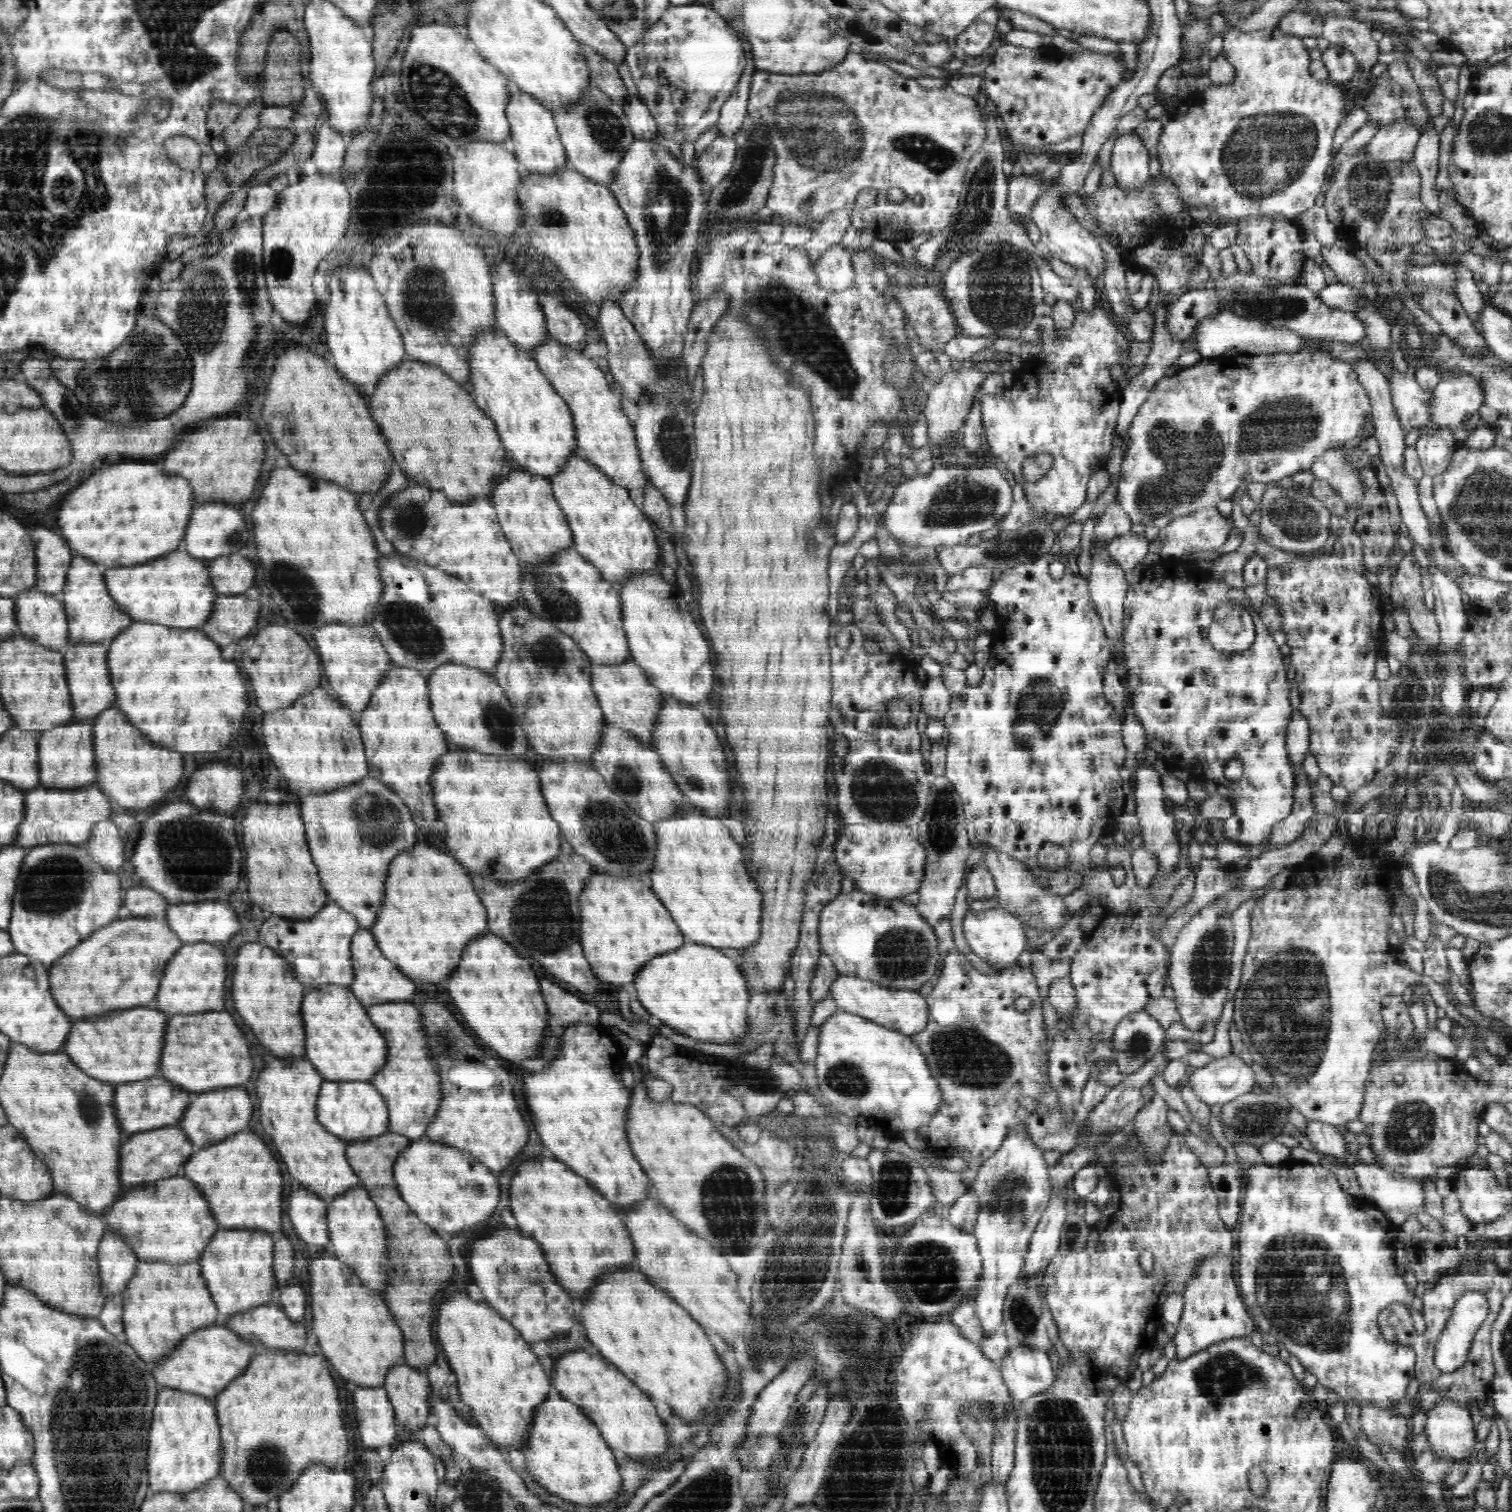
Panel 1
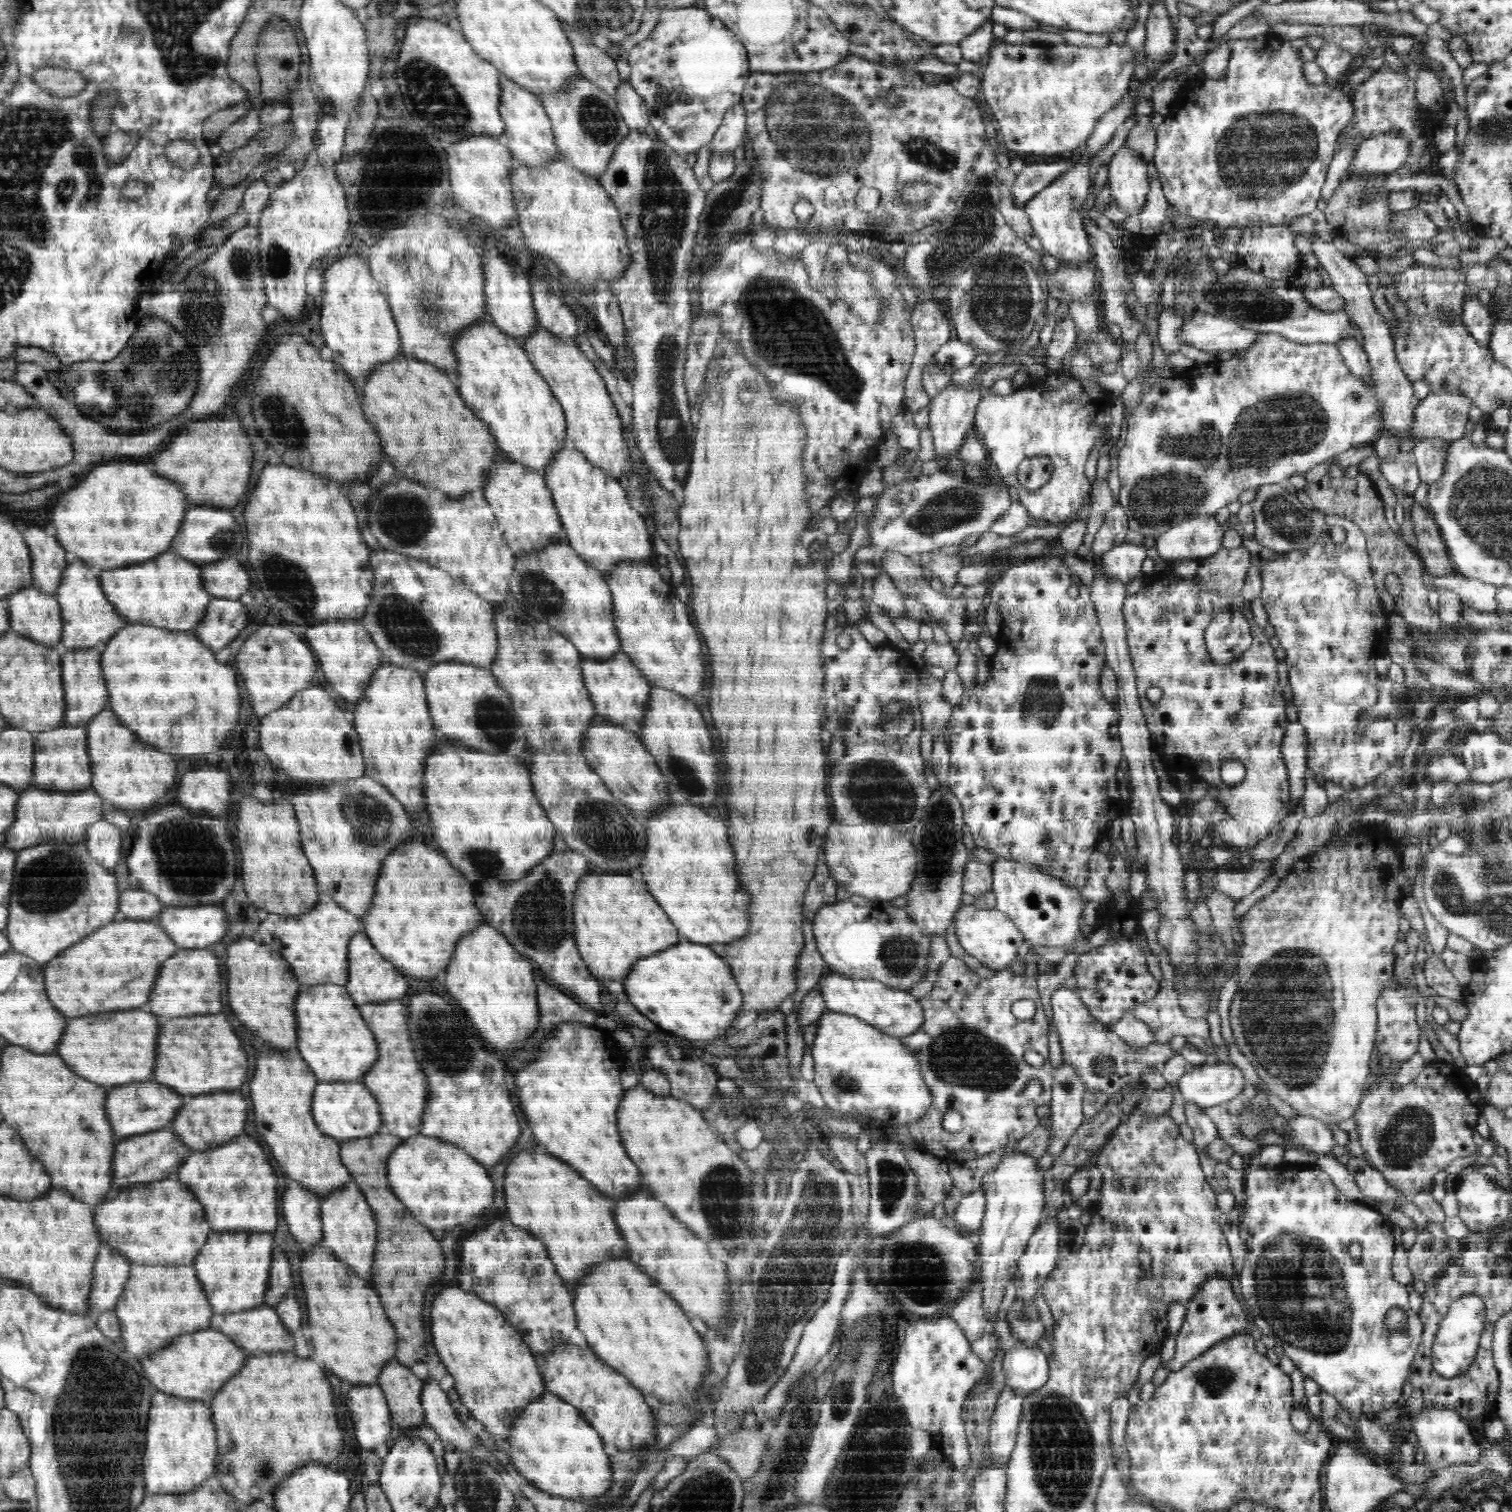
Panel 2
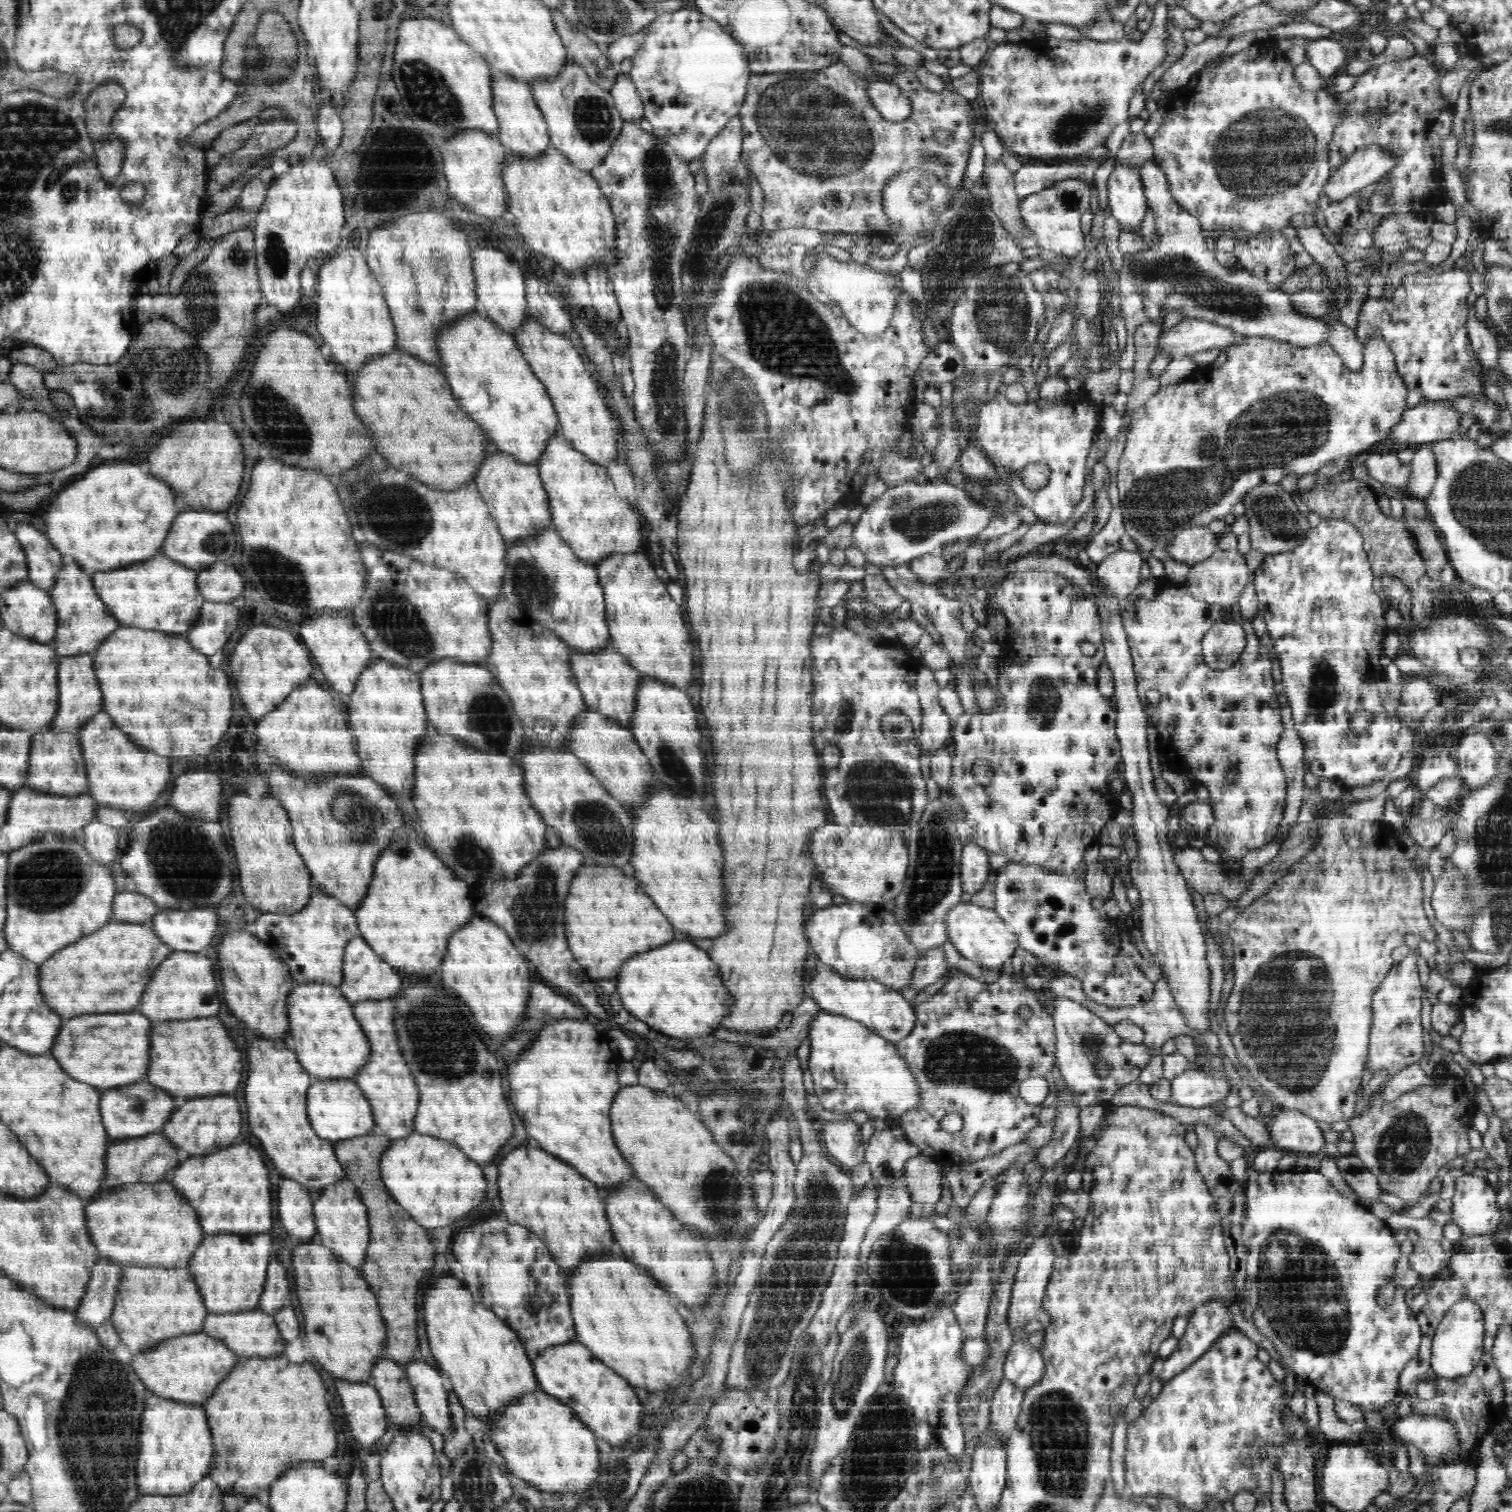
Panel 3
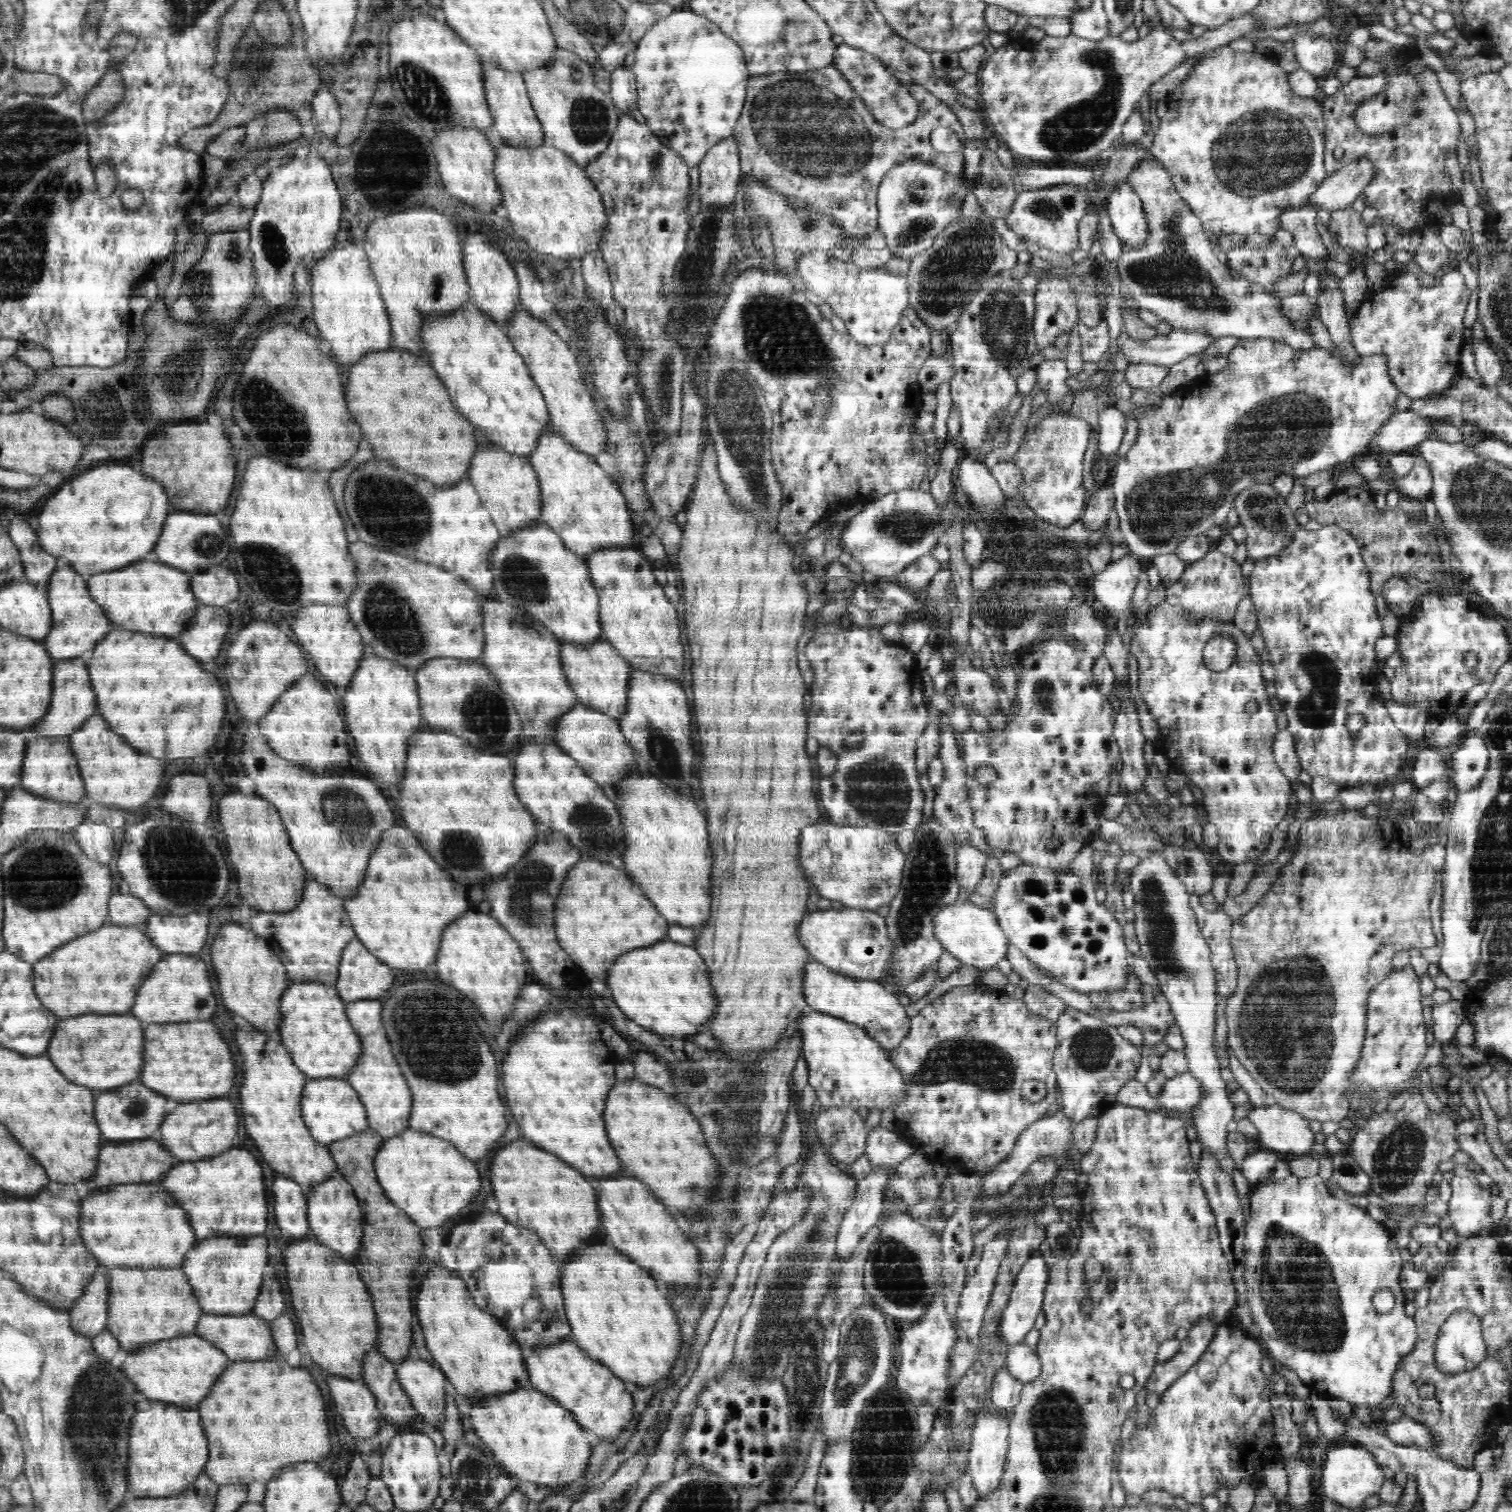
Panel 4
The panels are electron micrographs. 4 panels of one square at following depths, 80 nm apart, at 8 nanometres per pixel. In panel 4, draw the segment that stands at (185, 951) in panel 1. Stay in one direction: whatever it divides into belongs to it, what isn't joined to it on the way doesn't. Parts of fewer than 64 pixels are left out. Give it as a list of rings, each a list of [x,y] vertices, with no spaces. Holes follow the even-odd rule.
[[[164,954],[158,968],[146,978],[142,992],[134,1000],[134,1016],[142,1022],[186,1022],[186,1020],[208,1020],[216,1010],[216,1000],[212,992],[212,982],[208,976],[208,966],[200,958],[184,954]]]

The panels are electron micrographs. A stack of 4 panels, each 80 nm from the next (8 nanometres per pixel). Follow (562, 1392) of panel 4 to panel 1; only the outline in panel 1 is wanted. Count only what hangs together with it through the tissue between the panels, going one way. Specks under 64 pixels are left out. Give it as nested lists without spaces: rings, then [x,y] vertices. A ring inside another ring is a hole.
[[[576,1350],[566,1354],[556,1362],[552,1371],[552,1383],[562,1398],[577,1404],[581,1410],[597,1425],[604,1440],[611,1449],[622,1450],[627,1456],[632,1458],[650,1458],[650,1456],[660,1456],[668,1448],[668,1430],[664,1421],[657,1413],[658,1404],[638,1388],[617,1366],[606,1360],[600,1354],[585,1350]]]

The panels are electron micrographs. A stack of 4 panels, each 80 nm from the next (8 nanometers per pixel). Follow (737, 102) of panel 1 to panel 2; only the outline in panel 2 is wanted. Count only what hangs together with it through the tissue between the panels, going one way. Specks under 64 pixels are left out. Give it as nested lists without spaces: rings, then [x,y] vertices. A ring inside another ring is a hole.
[[[736,104],[732,106],[726,114],[724,120],[715,132],[711,140],[710,150],[711,154],[719,154],[719,156],[726,156],[726,154],[733,154],[734,150],[742,144],[744,134],[747,130],[747,118],[743,104]]]

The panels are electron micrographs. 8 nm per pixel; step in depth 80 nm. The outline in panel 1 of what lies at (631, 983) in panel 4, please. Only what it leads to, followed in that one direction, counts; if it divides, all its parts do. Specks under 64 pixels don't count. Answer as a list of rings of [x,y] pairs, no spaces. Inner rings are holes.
[[[686,944],[678,952],[658,956],[642,976],[634,980],[637,999],[674,1032],[718,1044],[739,1043],[750,1032],[748,990],[740,967],[720,950],[702,944]]]

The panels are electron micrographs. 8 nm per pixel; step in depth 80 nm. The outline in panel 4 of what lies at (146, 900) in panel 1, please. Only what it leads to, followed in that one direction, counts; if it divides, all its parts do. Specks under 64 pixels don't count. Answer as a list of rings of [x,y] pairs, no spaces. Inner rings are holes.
[[[113,894],[108,904],[108,918],[112,924],[128,924],[134,926],[144,922],[152,914],[151,910],[132,894]]]

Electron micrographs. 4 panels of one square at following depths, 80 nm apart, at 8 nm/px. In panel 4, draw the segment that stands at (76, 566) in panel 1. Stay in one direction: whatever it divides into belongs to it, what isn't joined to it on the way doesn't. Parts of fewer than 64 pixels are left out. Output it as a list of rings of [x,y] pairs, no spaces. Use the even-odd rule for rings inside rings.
[[[58,568],[50,577],[47,589],[47,600],[51,608],[53,627],[41,641],[48,648],[49,655],[57,662],[62,659],[87,657],[104,636],[114,629],[105,609],[96,604],[89,595],[87,578],[78,576],[72,568]]]

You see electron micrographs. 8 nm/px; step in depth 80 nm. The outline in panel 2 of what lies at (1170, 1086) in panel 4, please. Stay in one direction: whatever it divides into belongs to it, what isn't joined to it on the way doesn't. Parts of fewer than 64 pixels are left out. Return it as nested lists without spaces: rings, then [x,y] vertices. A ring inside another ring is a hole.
[[[1210,1060],[1177,1080],[1175,1085],[1185,1102],[1204,1109],[1242,1096],[1246,1081],[1242,1071],[1233,1065]]]

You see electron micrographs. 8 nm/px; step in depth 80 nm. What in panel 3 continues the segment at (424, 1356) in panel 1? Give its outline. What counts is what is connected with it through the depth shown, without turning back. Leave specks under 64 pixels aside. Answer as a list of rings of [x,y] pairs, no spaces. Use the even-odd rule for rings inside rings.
[[[370,1132],[357,1138],[335,1141],[333,1147],[338,1162],[345,1170],[346,1180],[354,1184],[369,1211],[369,1246],[365,1264],[360,1271],[378,1298],[381,1316],[388,1327],[388,1346],[382,1356],[406,1365],[414,1361],[414,1352],[418,1350],[416,1292],[434,1266],[434,1251],[429,1230],[417,1224],[409,1212],[394,1201],[382,1181],[382,1156],[393,1142],[394,1139],[388,1136]]]

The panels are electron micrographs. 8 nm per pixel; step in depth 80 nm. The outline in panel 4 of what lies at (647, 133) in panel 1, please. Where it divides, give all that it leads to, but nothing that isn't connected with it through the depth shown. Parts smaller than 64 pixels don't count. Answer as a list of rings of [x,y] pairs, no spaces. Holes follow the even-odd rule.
[[[619,66],[611,72],[610,80],[608,96],[612,98],[620,114],[630,114],[637,102],[637,84],[632,69]]]

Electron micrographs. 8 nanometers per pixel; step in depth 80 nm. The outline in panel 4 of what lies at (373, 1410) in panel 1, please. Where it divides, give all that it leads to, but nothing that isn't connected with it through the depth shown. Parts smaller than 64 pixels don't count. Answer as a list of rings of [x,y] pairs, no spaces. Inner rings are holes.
[[[334,1376],[327,1378],[327,1384],[348,1432],[362,1440],[376,1435],[385,1419],[377,1411],[376,1397],[363,1381]]]

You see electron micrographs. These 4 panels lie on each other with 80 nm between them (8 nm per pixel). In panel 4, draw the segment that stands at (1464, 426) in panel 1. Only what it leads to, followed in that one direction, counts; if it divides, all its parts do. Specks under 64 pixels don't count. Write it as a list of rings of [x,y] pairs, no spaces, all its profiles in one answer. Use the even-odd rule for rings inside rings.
[[[1411,410],[1400,411],[1392,414],[1390,418],[1379,428],[1374,434],[1374,438],[1369,442],[1368,448],[1378,448],[1384,455],[1390,453],[1412,451],[1413,448],[1418,446],[1421,442],[1426,439],[1432,438],[1431,434],[1431,420],[1440,419],[1434,416],[1420,416]]]

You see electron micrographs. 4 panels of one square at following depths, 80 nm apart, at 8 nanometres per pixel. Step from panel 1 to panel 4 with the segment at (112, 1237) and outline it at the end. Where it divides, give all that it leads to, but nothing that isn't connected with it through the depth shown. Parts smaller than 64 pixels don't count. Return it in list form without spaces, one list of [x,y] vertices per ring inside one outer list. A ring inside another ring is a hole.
[[[99,1265],[83,1296],[68,1310],[72,1327],[92,1339],[105,1330],[107,1323],[109,1270],[110,1268]]]

